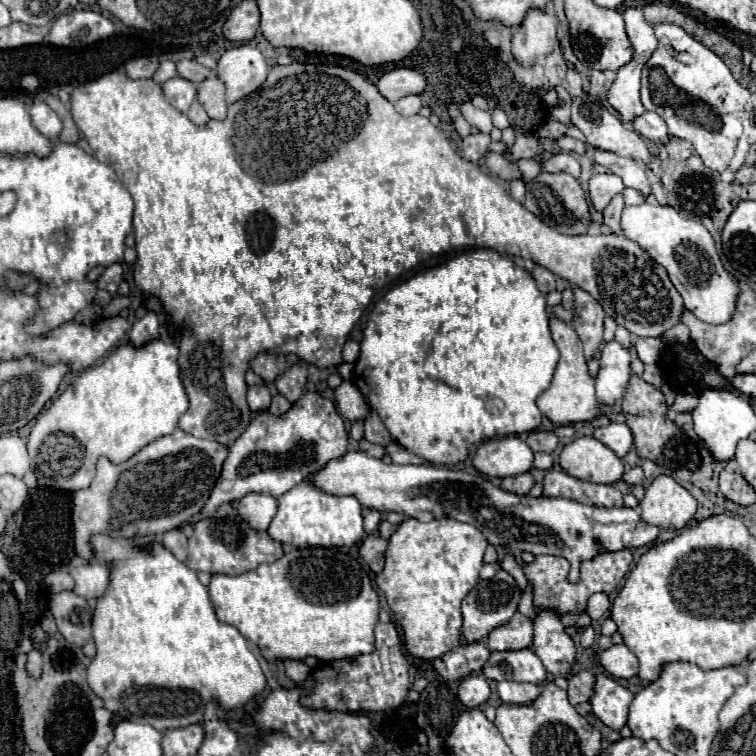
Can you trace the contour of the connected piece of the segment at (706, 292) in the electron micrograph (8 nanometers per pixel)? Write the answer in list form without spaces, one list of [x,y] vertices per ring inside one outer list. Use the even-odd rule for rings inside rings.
[[[644,202],[624,208],[622,232],[668,270],[672,284],[684,298],[686,310],[690,310],[696,318],[708,324],[726,324],[734,316],[740,294],[738,284],[724,270],[714,238],[700,220],[690,218],[686,212],[674,210],[672,206],[652,206]]]

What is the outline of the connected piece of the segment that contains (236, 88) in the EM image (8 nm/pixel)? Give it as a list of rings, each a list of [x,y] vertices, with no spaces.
[[[246,44],[226,50],[218,60],[216,74],[226,86],[228,104],[234,104],[264,84],[268,64],[258,48]]]

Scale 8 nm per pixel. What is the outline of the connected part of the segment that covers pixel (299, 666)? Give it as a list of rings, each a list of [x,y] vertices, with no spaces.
[[[285,660],[283,663],[285,666],[286,675],[294,683],[303,682],[312,672],[312,669],[303,661]]]

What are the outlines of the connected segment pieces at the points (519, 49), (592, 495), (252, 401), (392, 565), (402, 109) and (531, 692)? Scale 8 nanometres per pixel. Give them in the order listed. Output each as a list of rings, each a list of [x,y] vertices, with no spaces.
[[[530,10],[526,14],[526,20],[522,22],[522,26],[514,28],[514,34],[512,34],[512,54],[514,54],[514,60],[520,64],[520,66],[534,66],[538,58],[544,58],[552,52],[554,48],[554,42],[556,42],[556,18],[544,10]]]
[[[548,472],[542,484],[544,484],[542,496],[564,496],[580,504],[592,506],[614,506],[614,508],[622,506],[622,494],[608,484],[584,482],[564,472]]]
[[[250,386],[248,388],[248,406],[252,412],[268,410],[270,406],[270,390],[266,386]]]
[[[406,518],[390,536],[386,564],[376,576],[376,584],[384,592],[396,624],[402,626],[406,650],[414,658],[434,660],[460,644],[460,604],[478,582],[486,546],[488,542],[478,528],[452,518],[426,524]]]
[[[404,96],[402,100],[398,100],[396,104],[394,104],[394,108],[396,108],[396,112],[398,114],[402,114],[402,116],[414,116],[414,114],[418,114],[418,110],[422,108],[422,100],[420,100],[420,96]]]
[[[496,682],[496,692],[504,704],[528,704],[538,698],[540,688],[526,682]]]

